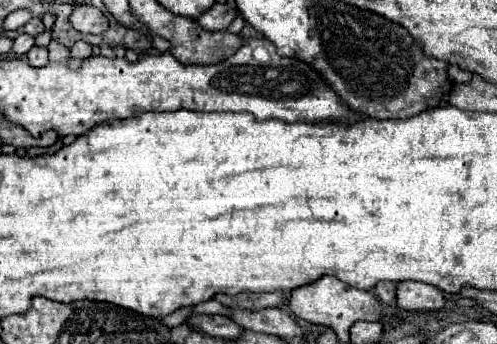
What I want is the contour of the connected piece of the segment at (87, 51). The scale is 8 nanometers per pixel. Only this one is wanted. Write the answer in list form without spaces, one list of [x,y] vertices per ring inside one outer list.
[[[82,40],[75,42],[70,50],[71,58],[84,59],[90,57],[91,55],[92,47]]]

